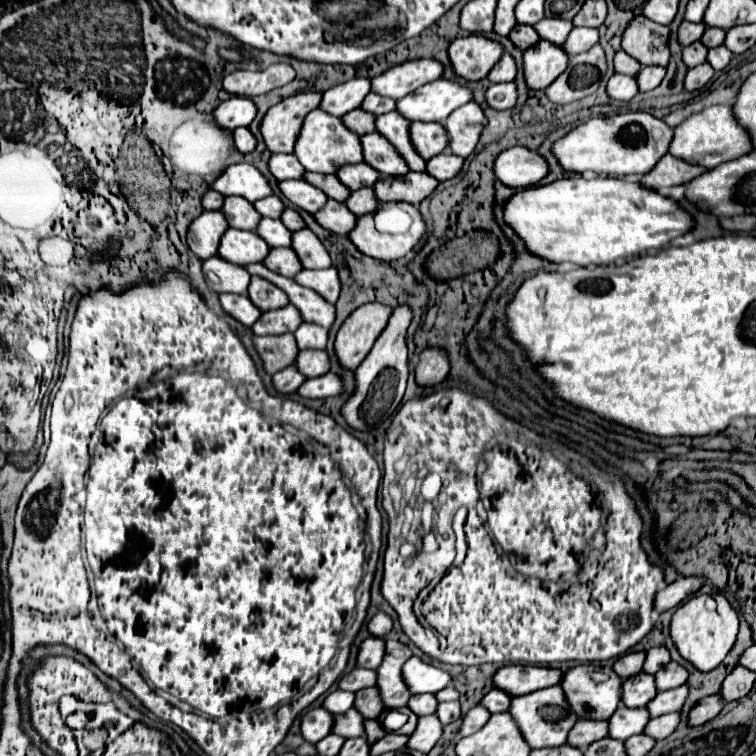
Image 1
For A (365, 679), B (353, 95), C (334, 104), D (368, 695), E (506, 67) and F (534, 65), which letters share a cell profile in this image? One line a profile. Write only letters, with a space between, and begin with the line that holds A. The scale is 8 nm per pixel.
A
B C
D
E
F

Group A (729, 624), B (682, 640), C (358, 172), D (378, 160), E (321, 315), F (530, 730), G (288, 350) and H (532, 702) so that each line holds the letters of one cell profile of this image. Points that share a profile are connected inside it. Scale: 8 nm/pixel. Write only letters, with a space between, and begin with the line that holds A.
A B
C
D
E
F H
G

